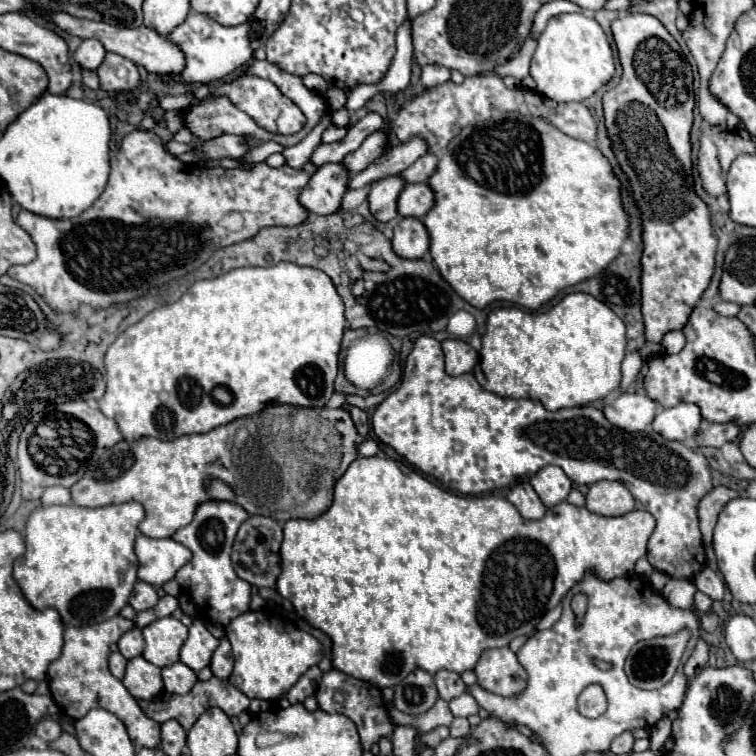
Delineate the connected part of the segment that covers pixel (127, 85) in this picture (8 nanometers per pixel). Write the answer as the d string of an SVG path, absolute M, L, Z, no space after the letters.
M106 53L106 59L96 73L100 77L102 91L108 91L108 93L116 93L124 89L132 91L140 83L136 65L116 53Z

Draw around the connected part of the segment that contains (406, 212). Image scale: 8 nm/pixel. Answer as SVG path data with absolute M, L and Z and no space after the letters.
M410 183L398 197L398 215L422 219L434 205L434 193L426 183Z

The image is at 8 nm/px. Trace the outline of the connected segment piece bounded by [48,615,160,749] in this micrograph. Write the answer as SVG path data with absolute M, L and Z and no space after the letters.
M120 615L98 623L98 625L86 625L86 627L66 627L64 631L64 647L60 657L50 665L48 669L48 683L52 697L56 705L62 709L64 715L72 719L82 719L90 709L106 709L114 713L128 729L130 741L140 747L158 747L160 743L160 725L146 717L146 713L140 709L138 701L130 695L130 691L124 687L120 679L116 679L108 671L108 655L110 645L116 643L122 633L136 629L136 623L132 619L124 619Z

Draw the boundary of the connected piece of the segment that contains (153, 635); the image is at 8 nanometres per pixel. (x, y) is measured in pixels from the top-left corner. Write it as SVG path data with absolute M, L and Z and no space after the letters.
M162 617L142 629L146 647L142 657L158 667L168 667L180 659L180 647L188 637L188 627L176 617Z

